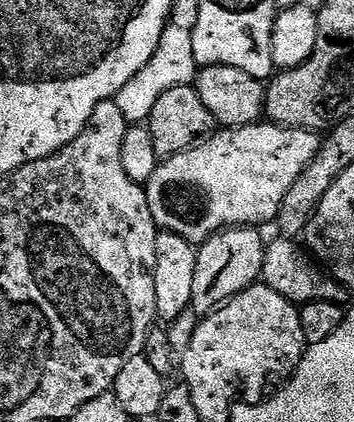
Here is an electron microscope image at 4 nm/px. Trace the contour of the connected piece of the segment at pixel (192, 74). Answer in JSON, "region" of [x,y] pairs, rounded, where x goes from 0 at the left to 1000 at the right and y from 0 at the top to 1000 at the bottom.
{"region":[[[469,62],[412,154],[331,216],[325,235],[336,270],[347,270],[347,280],[367,296],[387,299],[418,287],[438,242],[449,242],[452,227],[472,223],[472,213],[520,199],[542,201],[554,192],[562,154],[551,147],[551,118],[540,118],[542,88],[542,76],[506,71],[506,62]]]}

